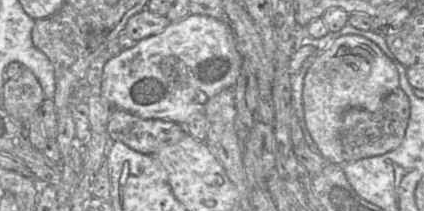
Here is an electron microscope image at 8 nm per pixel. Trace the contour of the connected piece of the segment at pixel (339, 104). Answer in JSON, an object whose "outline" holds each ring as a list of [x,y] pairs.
{"outline":[[[343,35],[327,49],[320,51],[305,75],[302,91],[305,124],[318,152],[331,163],[343,165],[345,160],[341,141],[342,114],[349,108],[376,112],[382,107],[384,97],[398,87],[399,73],[395,64],[377,44],[365,37]]]}

